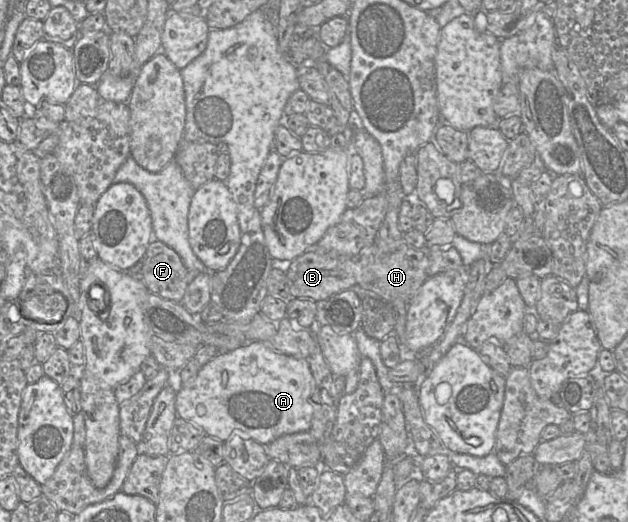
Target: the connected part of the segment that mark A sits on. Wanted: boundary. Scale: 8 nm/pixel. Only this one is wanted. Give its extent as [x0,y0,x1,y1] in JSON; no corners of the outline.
[175,341,315,445]

